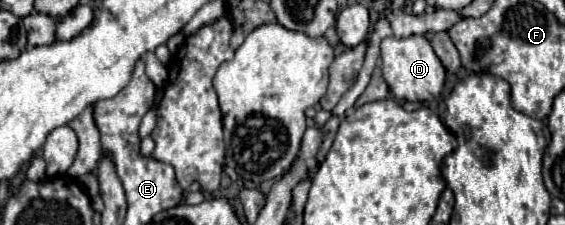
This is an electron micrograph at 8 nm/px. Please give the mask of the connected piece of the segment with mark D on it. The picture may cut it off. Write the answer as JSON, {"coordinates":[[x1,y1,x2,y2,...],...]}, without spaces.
{"coordinates":[[424,36,384,38,380,42,380,60,382,60,382,78,386,80,394,98,408,102,426,102,440,96,446,82,446,70]]}

